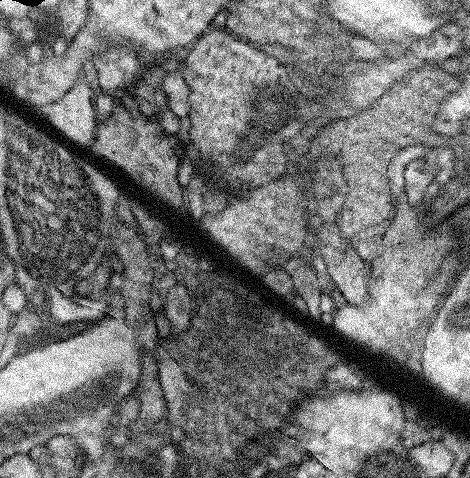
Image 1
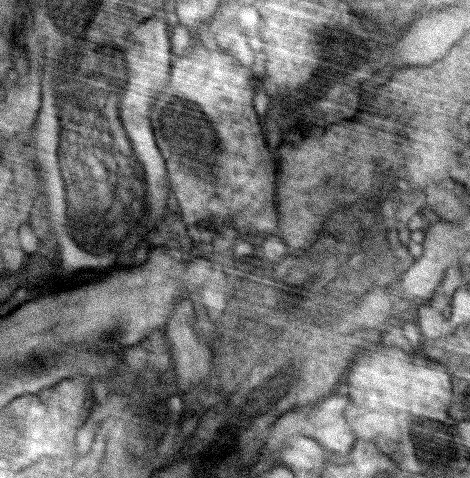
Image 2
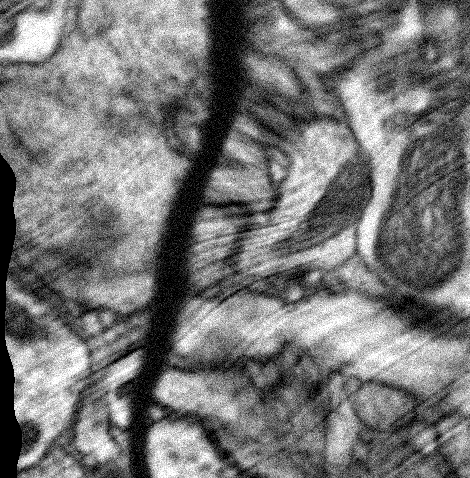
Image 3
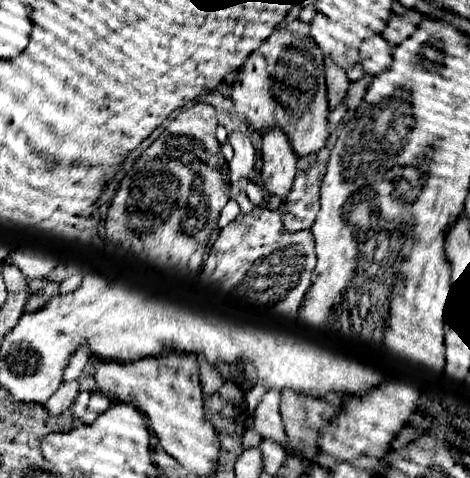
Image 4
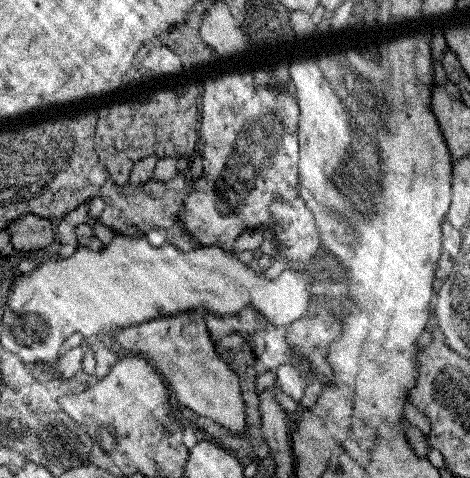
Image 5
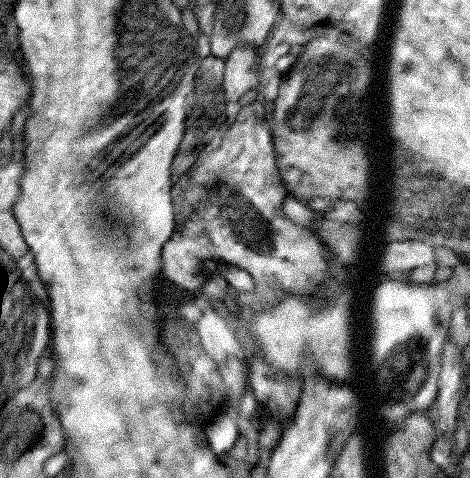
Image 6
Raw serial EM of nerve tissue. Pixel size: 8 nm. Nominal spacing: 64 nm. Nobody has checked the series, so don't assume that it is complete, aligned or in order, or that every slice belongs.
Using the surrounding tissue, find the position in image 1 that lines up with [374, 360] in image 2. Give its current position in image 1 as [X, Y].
[317, 399]

